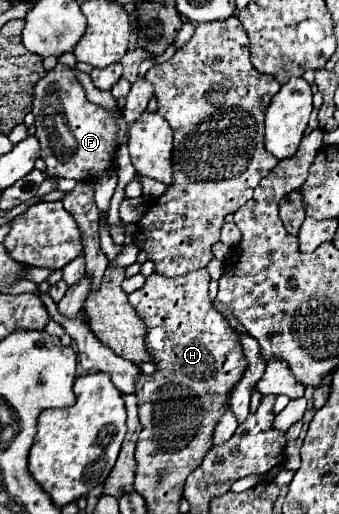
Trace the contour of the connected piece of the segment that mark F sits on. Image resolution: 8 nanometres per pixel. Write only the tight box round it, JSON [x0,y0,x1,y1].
[34,63,118,181]

